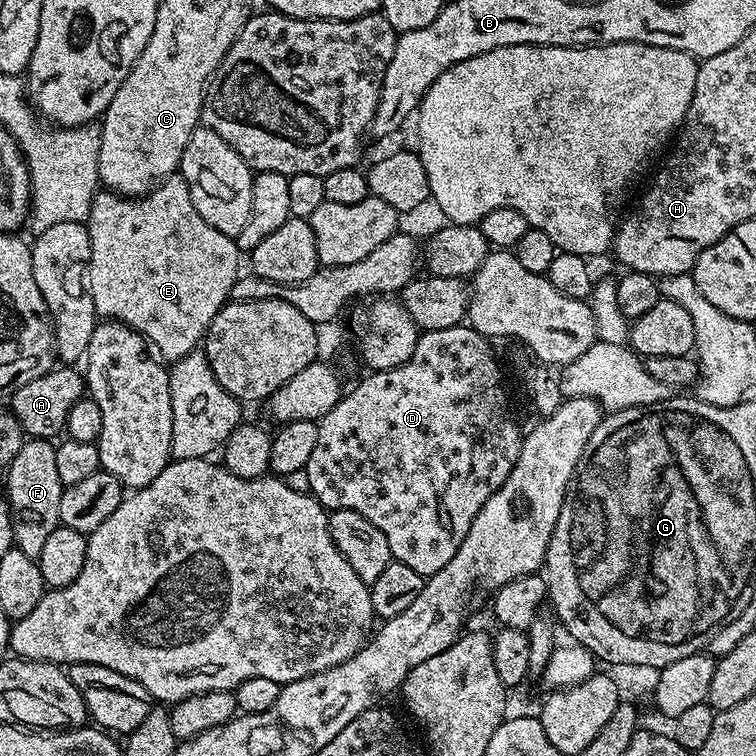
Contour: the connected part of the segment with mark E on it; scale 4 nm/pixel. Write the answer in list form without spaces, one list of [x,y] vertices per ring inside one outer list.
[[[173,174],[161,180],[159,185],[153,188],[148,195],[139,198],[129,198],[111,190],[98,191],[93,198],[92,209],[88,215],[86,227],[90,234],[88,289],[90,290],[90,298],[94,298],[97,317],[119,320],[121,324],[130,326],[134,331],[140,333],[155,351],[157,348],[161,352],[159,355],[165,361],[175,362],[182,359],[186,354],[197,351],[198,345],[203,341],[207,333],[210,322],[218,314],[218,310],[229,303],[232,287],[236,285],[237,280],[242,275],[242,269],[240,269],[242,253],[237,248],[233,237],[222,234],[222,230],[214,230],[214,226],[210,226],[210,222],[206,222],[206,218],[202,218],[202,214],[198,214],[198,210],[194,210],[194,202],[190,198],[190,186],[186,186],[183,176]]]

